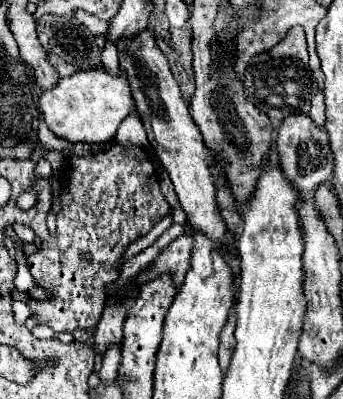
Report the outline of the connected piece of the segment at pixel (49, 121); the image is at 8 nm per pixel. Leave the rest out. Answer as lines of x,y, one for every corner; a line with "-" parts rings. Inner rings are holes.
102,69
76,71
60,79
52,89
40,93
38,109
48,129
68,143
106,143
116,135
118,125
134,109
130,85
126,77
112,77

